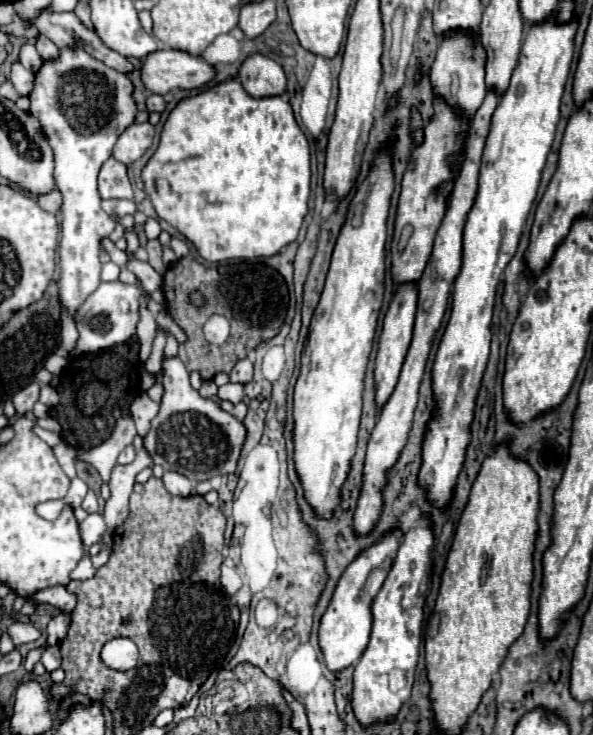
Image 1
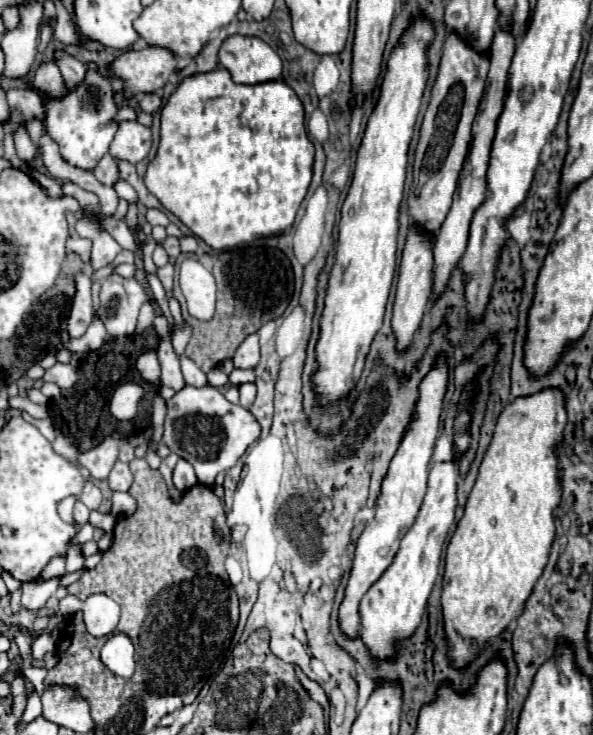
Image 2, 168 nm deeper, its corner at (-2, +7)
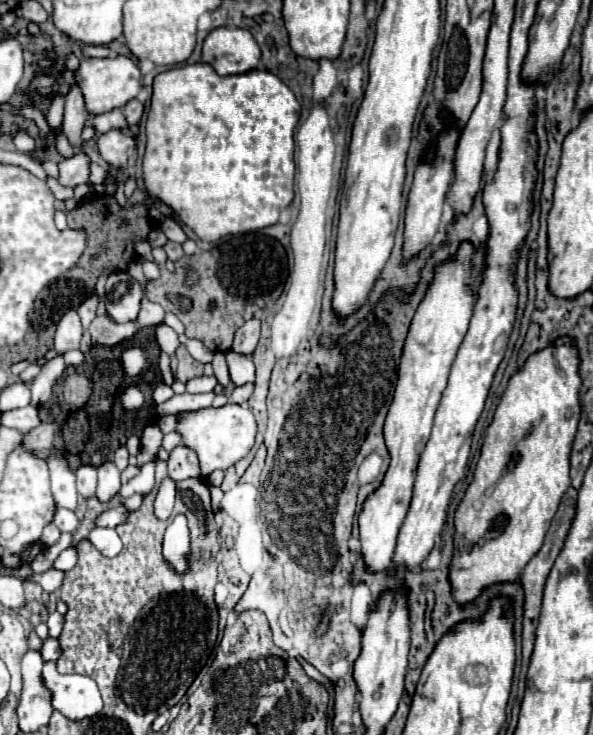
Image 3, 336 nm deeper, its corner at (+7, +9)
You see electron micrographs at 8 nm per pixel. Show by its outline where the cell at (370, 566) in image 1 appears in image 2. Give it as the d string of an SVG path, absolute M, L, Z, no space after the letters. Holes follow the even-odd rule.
M438 361L438 365L420 383L420 401L416 403L416 419L412 421L410 429L406 431L406 435L398 447L398 453L394 455L394 459L390 463L388 475L382 481L382 495L378 499L376 515L366 525L366 529L362 531L362 535L356 543L350 579L348 579L340 609L338 609L340 629L342 629L344 637L348 637L348 639L360 637L360 613L358 613L360 599L390 567L390 563L398 551L400 539L412 527L416 513L420 511L422 497L426 493L430 457L434 453L434 441L438 435L438 419L440 419L440 411L442 411L442 397L446 391L446 383L448 383L448 371L446 371L444 363Z

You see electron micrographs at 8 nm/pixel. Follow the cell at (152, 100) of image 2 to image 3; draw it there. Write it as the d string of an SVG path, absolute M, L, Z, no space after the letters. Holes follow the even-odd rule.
M131 99L125 107L123 107L123 115L127 119L129 125L137 125L141 115L143 115L143 105L137 101L137 99Z

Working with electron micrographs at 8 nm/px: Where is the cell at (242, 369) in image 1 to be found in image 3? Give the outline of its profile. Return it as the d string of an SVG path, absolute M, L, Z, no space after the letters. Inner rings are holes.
M253 317L253 319L245 321L245 325L235 333L235 343L233 343L231 351L251 355L255 351L255 347L257 347L257 341L259 341L259 329L261 329L259 319Z

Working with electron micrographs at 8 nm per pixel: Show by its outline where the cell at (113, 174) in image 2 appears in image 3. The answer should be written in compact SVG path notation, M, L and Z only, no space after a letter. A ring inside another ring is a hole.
M77 153L71 159L63 159L59 163L59 183L65 187L75 187L79 183L89 181L89 157L87 153Z

